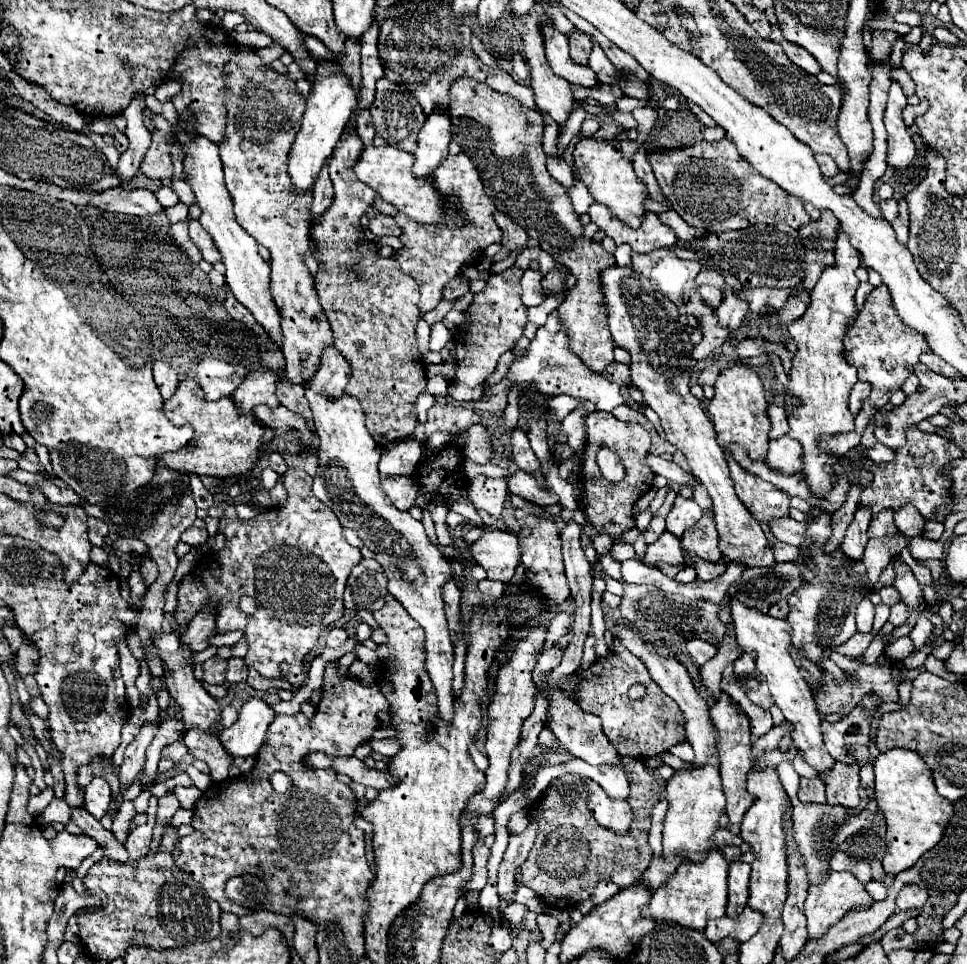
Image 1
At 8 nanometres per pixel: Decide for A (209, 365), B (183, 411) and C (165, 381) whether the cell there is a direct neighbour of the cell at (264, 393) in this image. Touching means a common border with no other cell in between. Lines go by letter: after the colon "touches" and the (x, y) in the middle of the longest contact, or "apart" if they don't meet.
A: touches (240, 383)
B: touches (238, 407)
C: apart

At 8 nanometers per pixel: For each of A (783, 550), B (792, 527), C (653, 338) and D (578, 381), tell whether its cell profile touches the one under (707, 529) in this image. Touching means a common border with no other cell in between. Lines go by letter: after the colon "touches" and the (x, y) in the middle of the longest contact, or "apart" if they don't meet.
A: apart
B: apart
C: touches (716, 533)
D: apart

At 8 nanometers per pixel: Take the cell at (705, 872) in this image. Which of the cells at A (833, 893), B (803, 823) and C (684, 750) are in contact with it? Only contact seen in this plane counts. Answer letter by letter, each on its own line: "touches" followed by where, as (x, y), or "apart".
A: apart
B: apart
C: apart

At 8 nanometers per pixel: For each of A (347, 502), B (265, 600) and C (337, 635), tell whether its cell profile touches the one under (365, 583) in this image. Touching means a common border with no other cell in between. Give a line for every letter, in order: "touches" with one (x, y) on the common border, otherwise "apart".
A: touches (384, 572)
B: touches (346, 583)
C: apart

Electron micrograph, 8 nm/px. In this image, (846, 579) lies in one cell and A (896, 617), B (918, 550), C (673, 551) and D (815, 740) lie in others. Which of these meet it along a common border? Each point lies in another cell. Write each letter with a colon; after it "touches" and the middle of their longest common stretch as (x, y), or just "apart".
A: apart
B: apart
C: apart
D: touches (790, 632)

